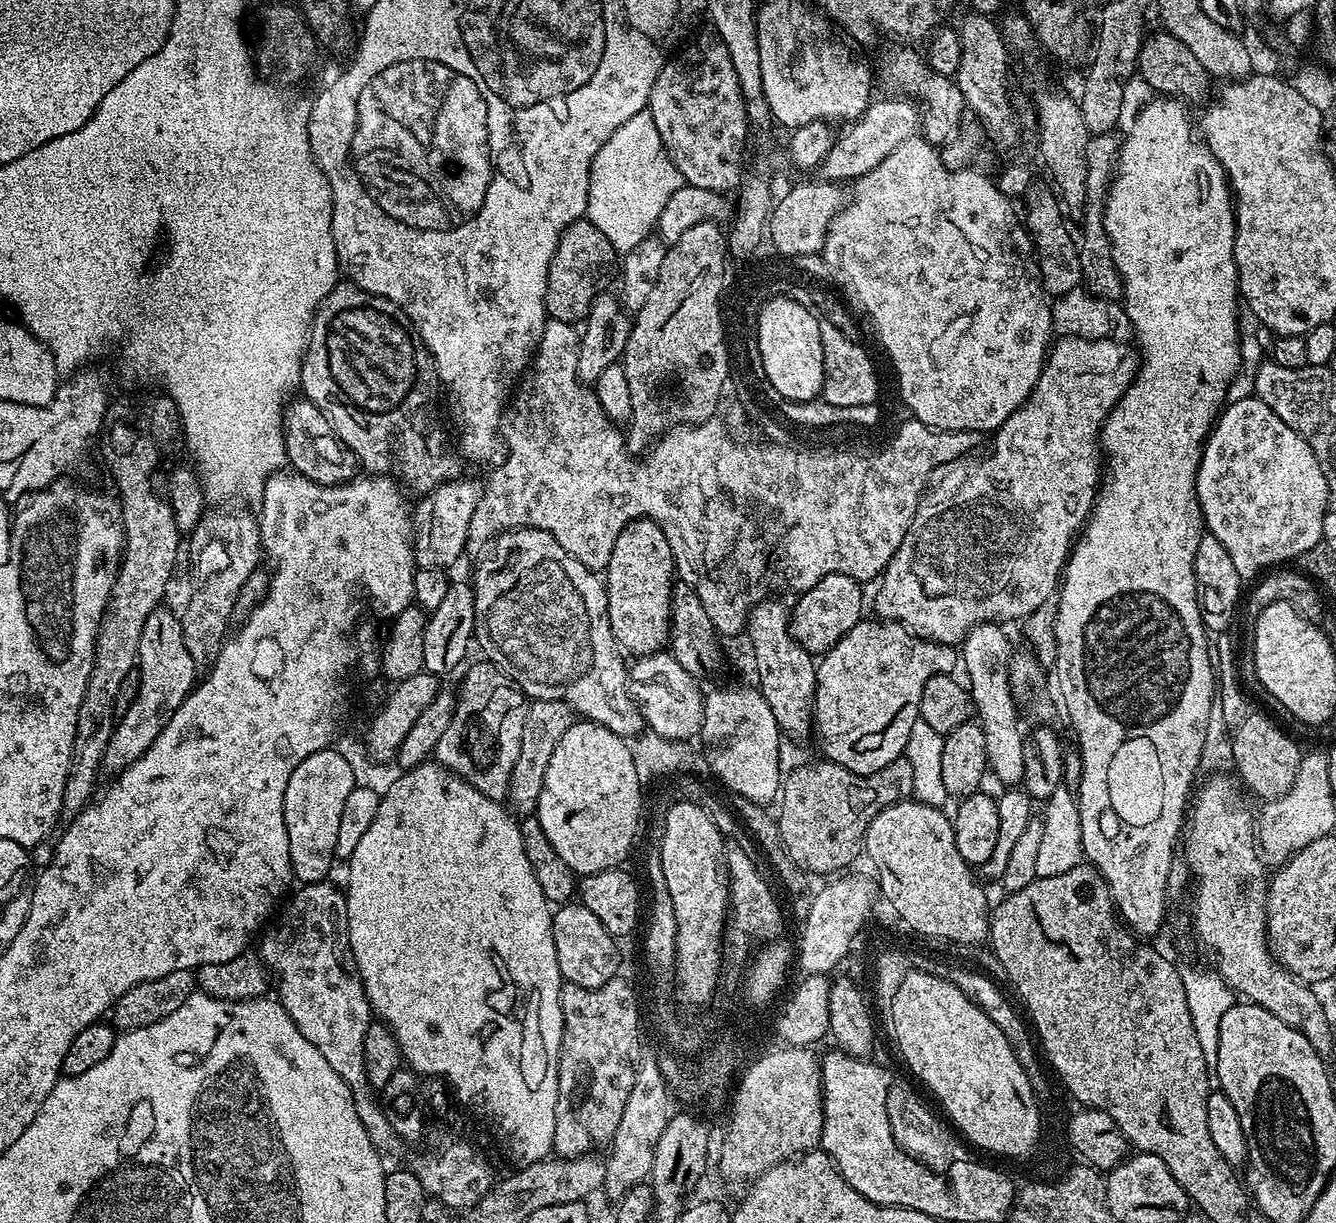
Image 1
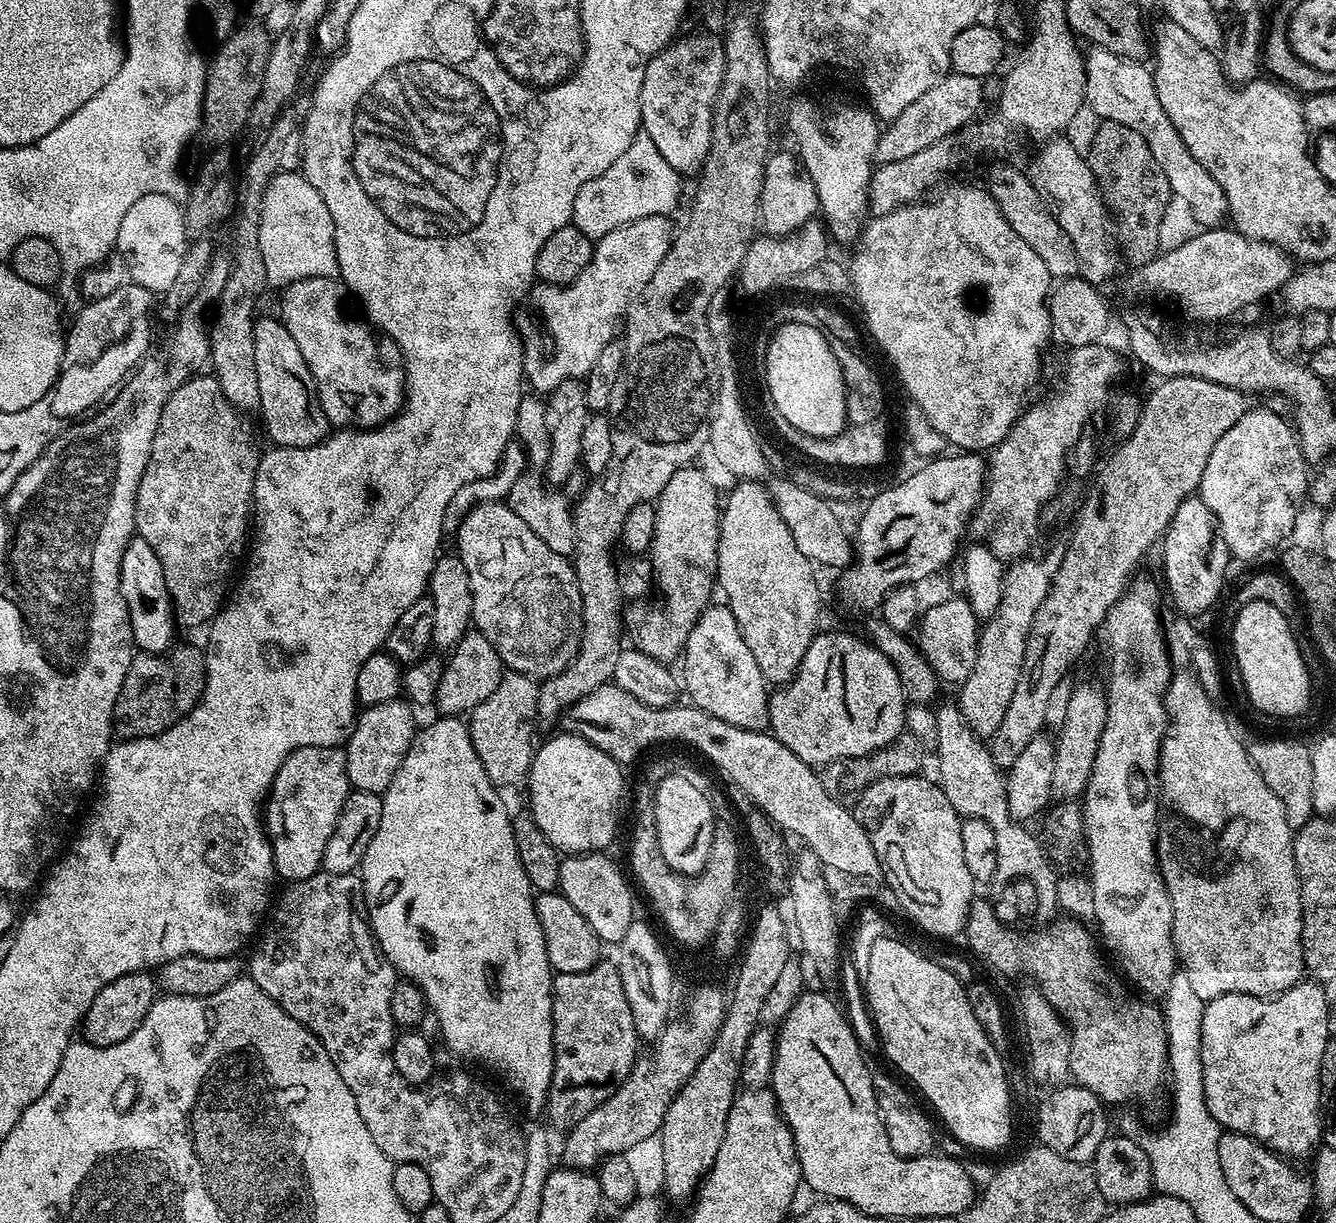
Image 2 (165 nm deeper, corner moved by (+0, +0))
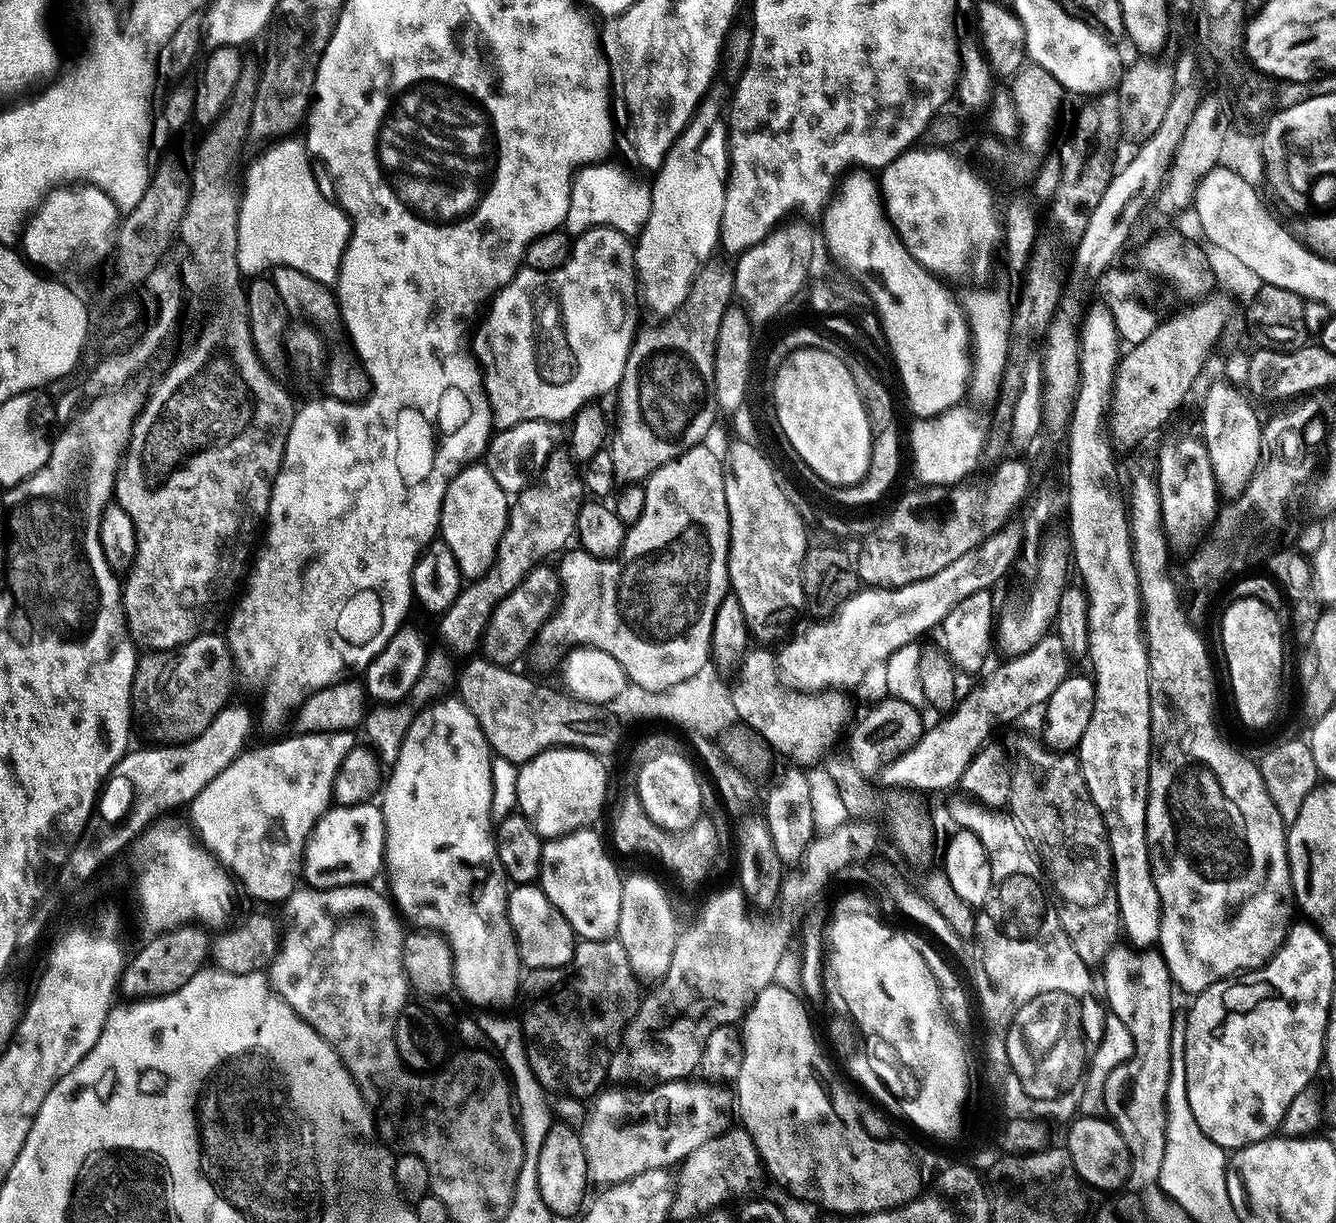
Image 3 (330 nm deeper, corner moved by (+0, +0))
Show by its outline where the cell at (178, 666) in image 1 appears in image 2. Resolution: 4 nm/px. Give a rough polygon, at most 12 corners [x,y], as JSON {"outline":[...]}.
{"outline":[[133,535],[120,589],[133,645],[168,652],[178,633],[162,562]]}

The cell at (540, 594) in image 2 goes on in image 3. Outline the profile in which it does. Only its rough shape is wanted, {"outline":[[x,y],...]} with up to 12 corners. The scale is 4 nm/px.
{"outline":[[473,462],[454,477],[439,535],[468,582],[494,567],[510,496]]}

